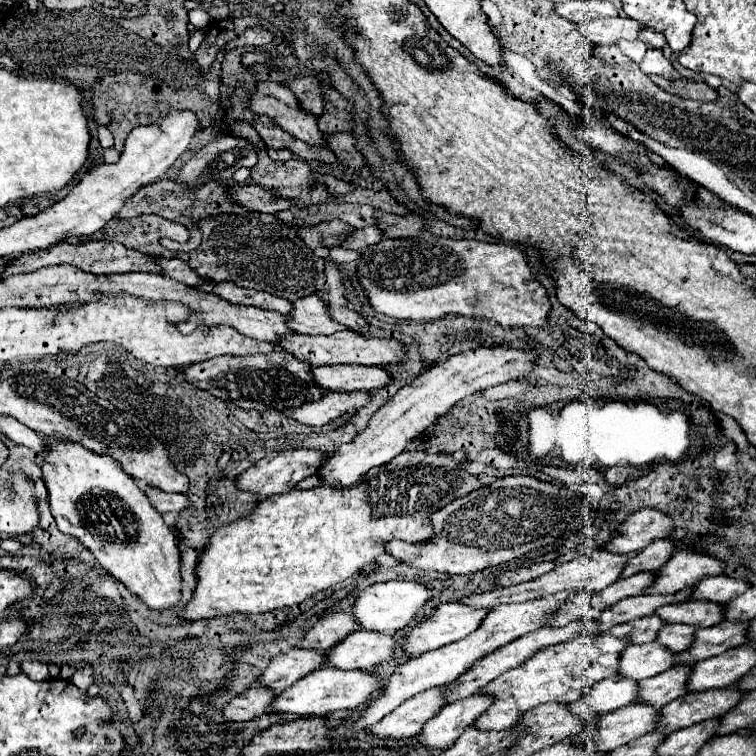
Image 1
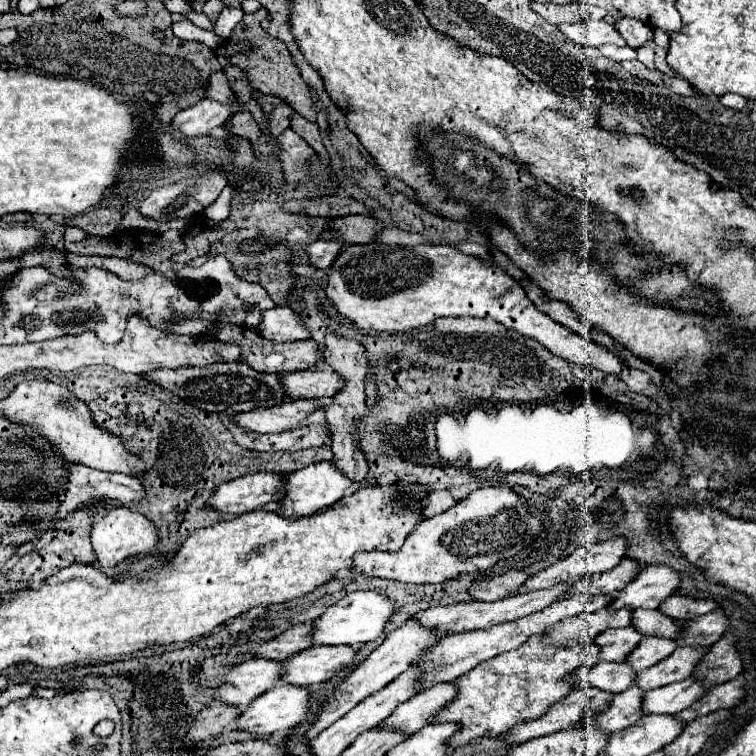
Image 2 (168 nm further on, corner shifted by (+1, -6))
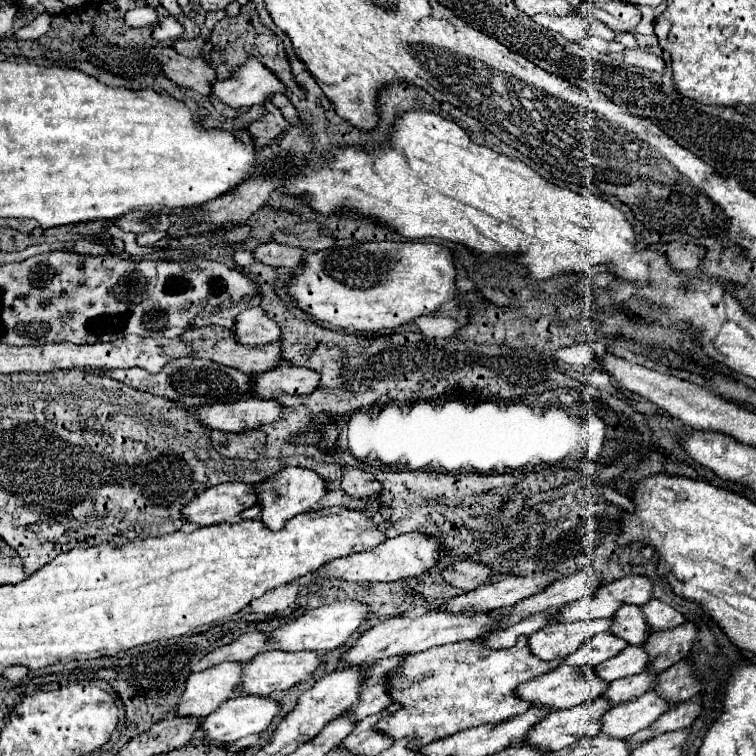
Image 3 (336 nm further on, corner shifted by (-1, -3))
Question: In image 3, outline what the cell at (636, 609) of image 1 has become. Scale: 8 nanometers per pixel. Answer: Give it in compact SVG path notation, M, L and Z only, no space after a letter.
M612 618L602 620L578 620L578 622L552 622L548 628L540 628L528 640L532 654L542 660L566 658L568 652L574 652L584 640L598 632L606 632L612 626Z

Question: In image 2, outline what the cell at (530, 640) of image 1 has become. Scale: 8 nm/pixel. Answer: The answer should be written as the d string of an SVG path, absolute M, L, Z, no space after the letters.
M450 683L434 685L434 687L414 695L414 699L408 699L406 703L398 705L384 719L384 723L378 723L378 727L392 729L402 735L412 735L412 733L420 731L424 725L428 725L430 717L434 717L454 697L456 697L454 685L450 685Z

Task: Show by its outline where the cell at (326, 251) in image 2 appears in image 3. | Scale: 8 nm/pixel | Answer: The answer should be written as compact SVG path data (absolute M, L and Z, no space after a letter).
M278 242L262 244L254 250L254 256L258 262L276 266L276 268L288 268L288 270L300 270L300 262L304 260L304 250L298 246L286 246Z

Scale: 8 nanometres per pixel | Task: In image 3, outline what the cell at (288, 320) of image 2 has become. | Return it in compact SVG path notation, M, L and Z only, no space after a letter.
M260 306L240 312L240 320L236 320L234 330L238 340L246 346L268 344L268 342L280 340L282 336L282 330L278 328L278 324Z

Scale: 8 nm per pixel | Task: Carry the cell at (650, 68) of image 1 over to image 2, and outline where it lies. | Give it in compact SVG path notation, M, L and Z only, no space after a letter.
M642 45L636 49L638 53L638 61L642 61L648 69L654 69L654 51L650 45Z

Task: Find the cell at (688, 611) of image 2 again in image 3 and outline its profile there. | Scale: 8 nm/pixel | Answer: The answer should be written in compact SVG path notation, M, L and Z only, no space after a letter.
M652 598L648 604L640 608L644 608L644 616L648 616L648 624L652 624L652 630L668 630L668 628L684 624L686 620L684 614L680 614L670 604L656 598Z

